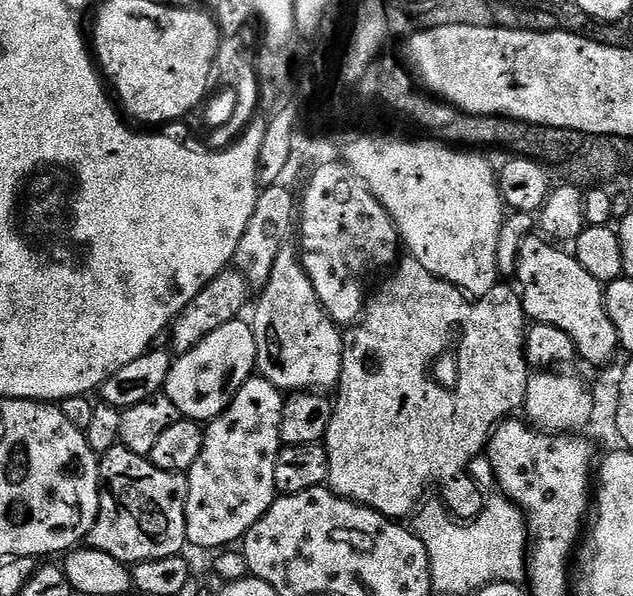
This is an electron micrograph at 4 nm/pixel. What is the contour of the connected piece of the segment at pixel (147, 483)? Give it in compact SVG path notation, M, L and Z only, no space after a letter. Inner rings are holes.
M116 446L102 453L99 482L99 516L91 528L90 547L113 554L113 558L128 566L173 558L188 547L187 478L184 473L157 470L150 458Z

